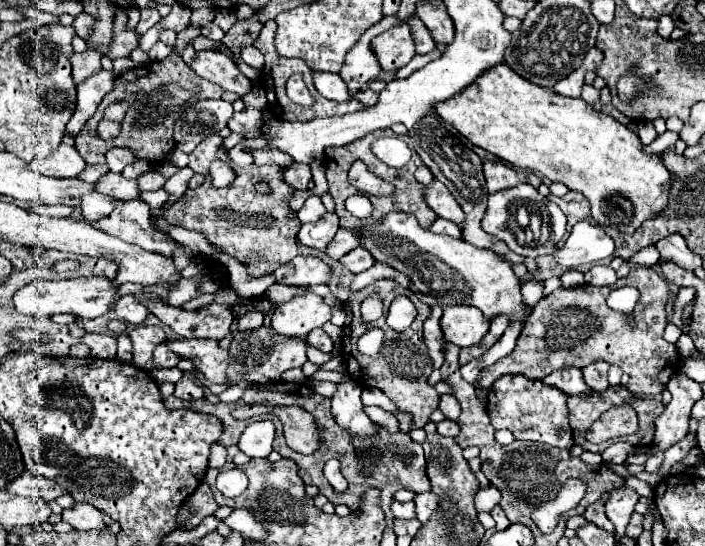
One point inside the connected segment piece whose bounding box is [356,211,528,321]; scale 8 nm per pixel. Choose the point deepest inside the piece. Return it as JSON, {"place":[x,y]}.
{"place":[454,273]}

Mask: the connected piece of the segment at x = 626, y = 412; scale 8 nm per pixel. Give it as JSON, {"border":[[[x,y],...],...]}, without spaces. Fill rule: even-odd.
{"border":[[[630,405],[612,407],[600,415],[600,419],[586,431],[586,439],[590,443],[604,443],[624,435],[632,435],[638,429],[636,411]]]}

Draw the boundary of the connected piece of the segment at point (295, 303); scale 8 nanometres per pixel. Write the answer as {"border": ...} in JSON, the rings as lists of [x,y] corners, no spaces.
{"border":[[[302,293],[276,307],[272,315],[272,327],[282,335],[304,339],[312,329],[328,323],[330,317],[330,307],[324,305],[322,297],[314,293]]]}

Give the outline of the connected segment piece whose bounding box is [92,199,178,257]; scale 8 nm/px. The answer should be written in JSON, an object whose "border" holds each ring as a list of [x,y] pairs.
{"border":[[[142,199],[116,201],[112,215],[92,223],[92,227],[126,243],[134,243],[146,251],[162,253],[166,257],[172,257],[174,249],[178,247],[178,243],[172,241],[168,235],[150,227],[150,207]]]}

